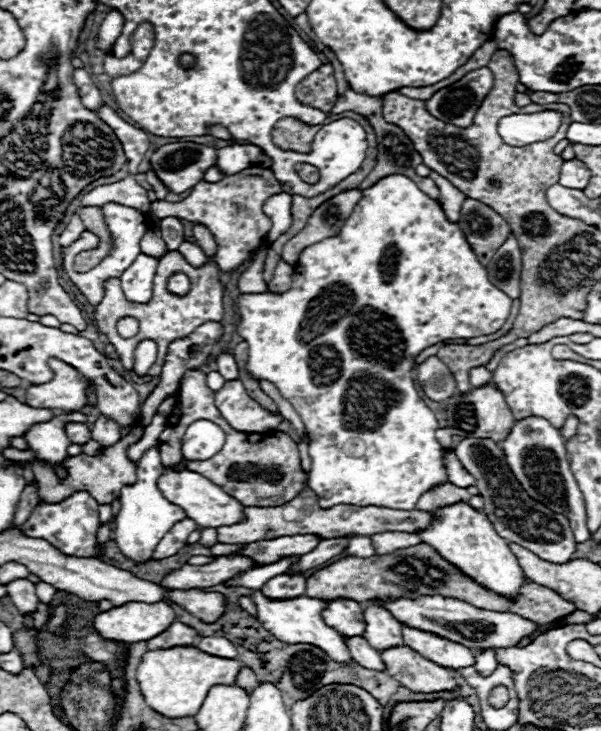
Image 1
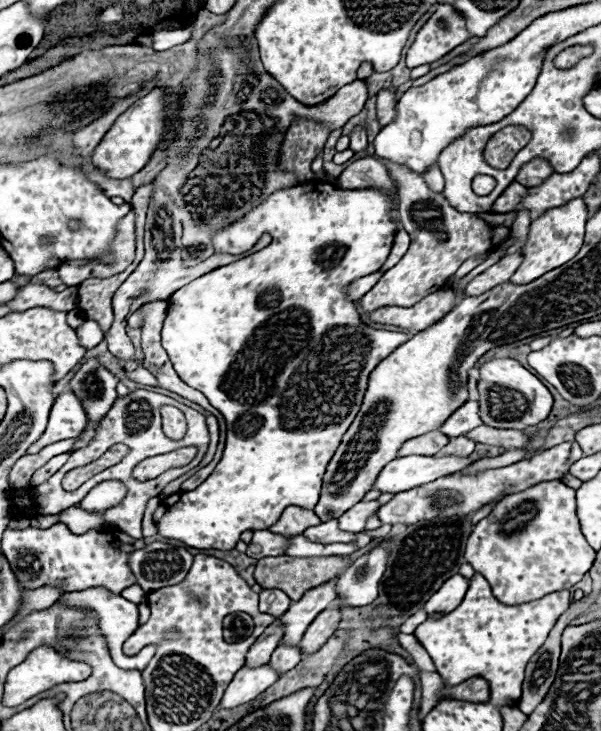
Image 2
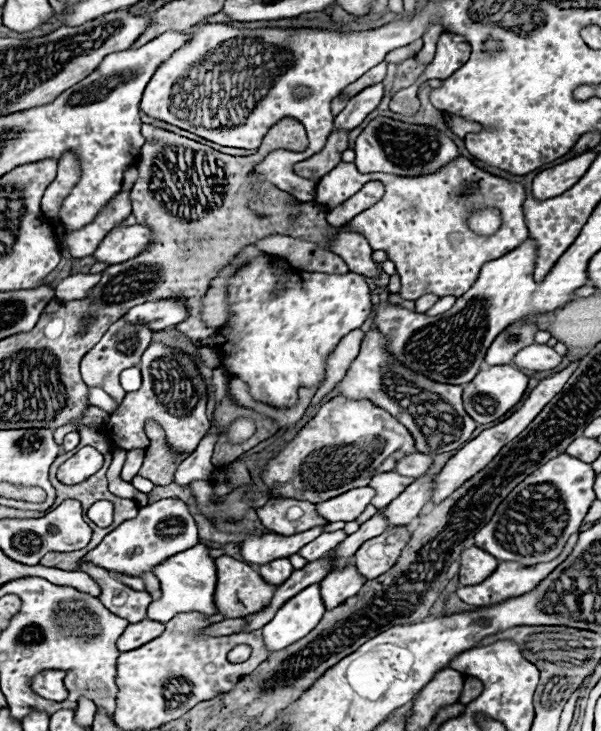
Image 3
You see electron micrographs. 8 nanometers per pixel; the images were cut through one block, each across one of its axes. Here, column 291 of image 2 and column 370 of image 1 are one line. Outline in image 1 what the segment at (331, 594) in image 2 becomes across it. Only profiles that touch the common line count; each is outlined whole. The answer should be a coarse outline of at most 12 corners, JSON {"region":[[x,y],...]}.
{"region":[[380,606],[364,608],[372,648],[402,646],[402,624]]}

